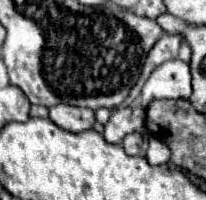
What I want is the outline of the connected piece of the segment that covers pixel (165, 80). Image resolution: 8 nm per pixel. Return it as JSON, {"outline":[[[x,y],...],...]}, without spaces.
{"outline":[[[180,59],[162,63],[152,71],[142,87],[142,107],[146,109],[154,99],[188,99],[190,87],[190,67]]]}

